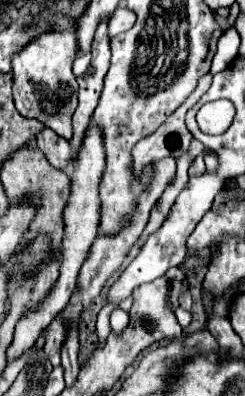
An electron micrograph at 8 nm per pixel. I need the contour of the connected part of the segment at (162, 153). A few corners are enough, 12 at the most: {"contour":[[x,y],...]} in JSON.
{"contour":[[206,73],[192,95],[156,133],[136,143],[132,173],[136,179],[156,159],[180,157],[192,135],[186,111],[208,91]]}

